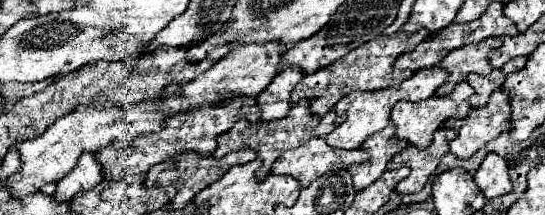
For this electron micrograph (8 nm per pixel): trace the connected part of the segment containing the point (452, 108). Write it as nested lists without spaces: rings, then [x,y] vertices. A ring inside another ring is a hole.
[[[462,81],[454,87],[454,91],[450,95],[444,95],[444,97],[434,95],[426,101],[418,101],[418,103],[406,103],[406,101],[396,103],[392,107],[392,125],[396,129],[394,131],[396,139],[404,139],[404,141],[408,141],[410,145],[414,145],[418,149],[426,149],[432,143],[432,135],[442,125],[442,121],[446,121],[450,117],[454,117],[454,119],[466,117],[470,113],[468,99],[470,99],[472,93],[474,93],[474,89],[470,89],[470,85],[466,81]]]

